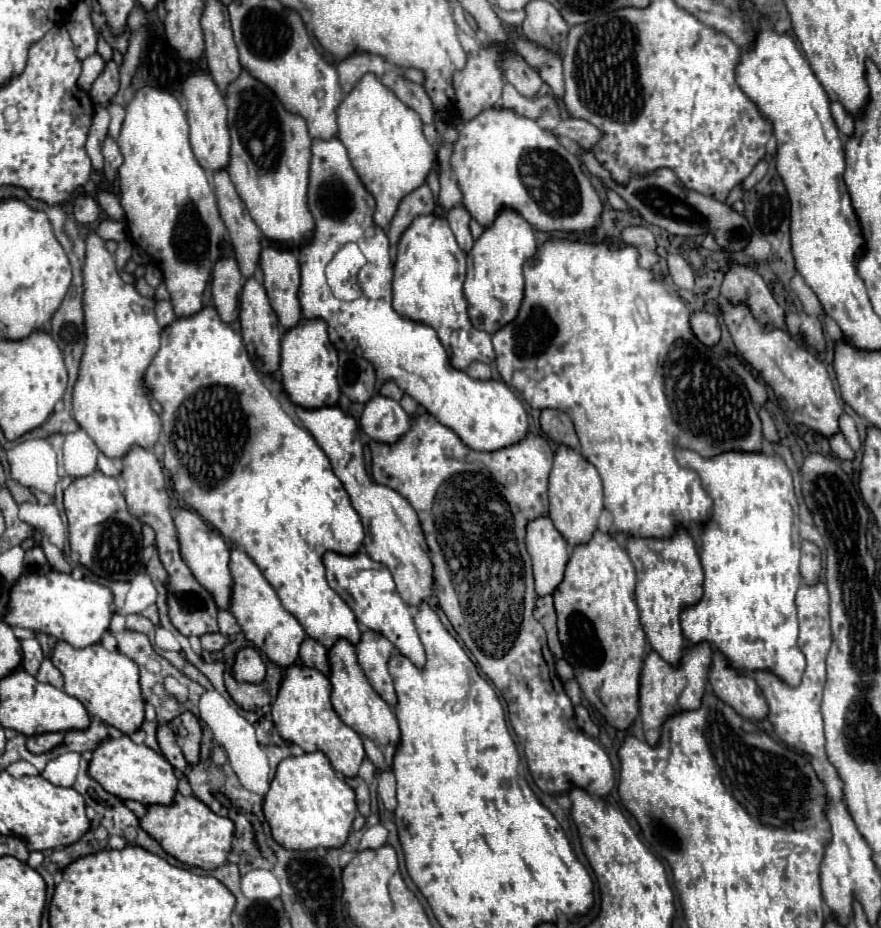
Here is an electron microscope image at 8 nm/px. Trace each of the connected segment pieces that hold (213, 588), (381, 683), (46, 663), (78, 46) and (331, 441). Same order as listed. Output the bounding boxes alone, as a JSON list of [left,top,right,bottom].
[[174,509,234,609],[356,631,398,707],[36,659,64,689],[66,1,98,59],[296,407,434,607]]

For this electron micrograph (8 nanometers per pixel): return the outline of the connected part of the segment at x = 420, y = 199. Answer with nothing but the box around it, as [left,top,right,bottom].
[388,185,434,247]

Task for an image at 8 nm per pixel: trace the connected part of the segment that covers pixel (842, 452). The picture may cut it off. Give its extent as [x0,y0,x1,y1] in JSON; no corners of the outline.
[828,433,854,459]

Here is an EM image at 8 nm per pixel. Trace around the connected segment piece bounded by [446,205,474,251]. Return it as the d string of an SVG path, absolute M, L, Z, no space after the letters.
M456 205L448 211L448 223L450 223L450 229L452 233L456 235L456 241L458 245L464 249L464 251L470 251L472 249L472 235L470 235L470 229L468 229L468 223L470 223L470 215L468 211L462 207L462 205Z

